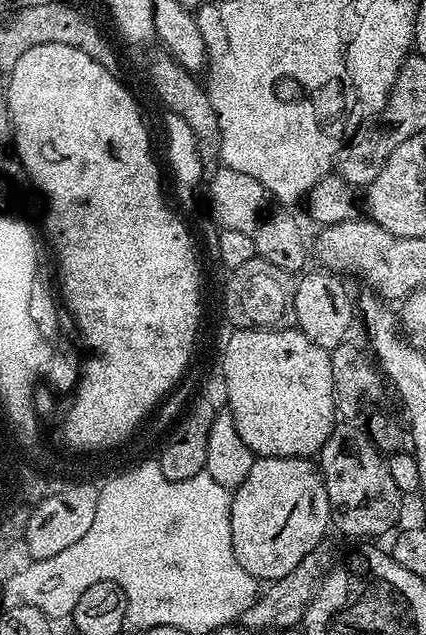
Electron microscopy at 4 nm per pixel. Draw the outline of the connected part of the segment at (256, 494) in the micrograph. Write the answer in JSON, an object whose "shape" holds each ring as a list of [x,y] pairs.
{"shape":[[[261,456],[253,459],[250,474],[232,492],[230,534],[234,554],[242,562],[242,570],[258,582],[271,582],[286,577],[302,562],[302,558],[320,548],[320,539],[330,532],[332,511],[319,467],[303,456]]]}

